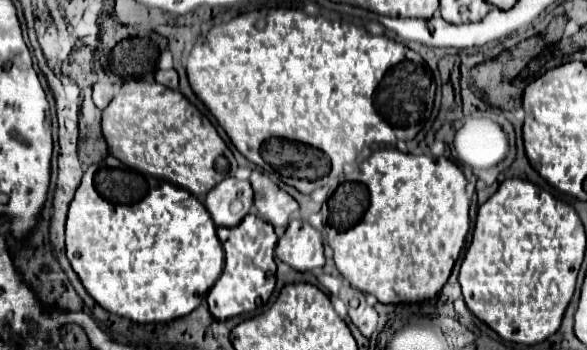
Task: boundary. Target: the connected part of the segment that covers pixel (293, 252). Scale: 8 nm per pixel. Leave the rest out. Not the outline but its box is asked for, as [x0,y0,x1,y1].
[275,219,325,271]

